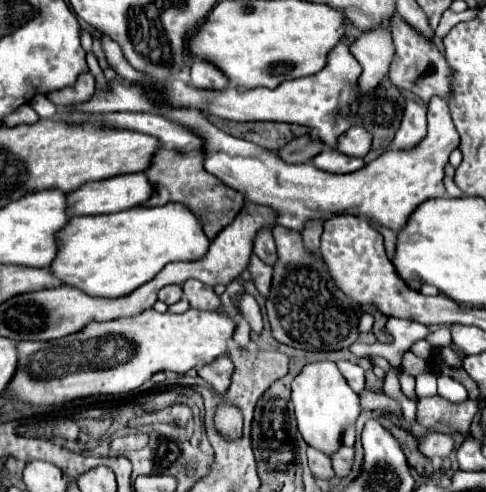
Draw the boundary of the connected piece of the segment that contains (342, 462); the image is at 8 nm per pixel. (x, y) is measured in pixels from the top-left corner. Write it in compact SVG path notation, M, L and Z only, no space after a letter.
M341 446L333 456L331 456L331 464L333 464L333 472L335 476L347 476L351 470L351 462L353 462L353 448Z

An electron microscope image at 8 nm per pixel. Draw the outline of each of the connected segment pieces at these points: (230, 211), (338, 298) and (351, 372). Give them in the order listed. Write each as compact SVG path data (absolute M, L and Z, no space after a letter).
M163 148L153 156L153 164L145 174L149 176L149 180L151 180L153 188L155 188L151 200L145 202L145 206L163 206L167 202L181 202L181 204L189 206L201 218L205 234L211 240L245 206L245 198L243 198L241 192L229 188L219 178L205 172L205 168L203 168L203 152L183 154L179 150L165 150Z
M277 226L277 262L273 266L271 294L265 308L273 338L293 348L311 352L343 350L359 338L359 312L353 300L339 288L335 290L335 282L321 254L311 254L303 246L301 234L295 234L283 226Z
M339 360L337 362L337 368L339 372L345 376L347 384L355 390L355 392L361 392L363 386L365 386L365 372L361 366L353 364L353 362L347 362L347 360Z

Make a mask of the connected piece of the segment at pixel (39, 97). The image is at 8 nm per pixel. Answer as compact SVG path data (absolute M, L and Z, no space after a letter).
M37 94L29 102L40 118L53 118L57 107L42 94Z

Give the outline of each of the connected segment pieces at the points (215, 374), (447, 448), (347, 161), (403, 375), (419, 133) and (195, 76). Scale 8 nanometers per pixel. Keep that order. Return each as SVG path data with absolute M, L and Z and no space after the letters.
M223 356L223 358L217 358L215 362L203 366L199 370L199 376L217 392L217 394L223 394L229 384L231 384L231 374L233 374L233 362Z
M433 432L429 434L421 444L419 444L419 452L427 458L439 456L439 458L447 458L455 448L455 438L453 434L441 434L441 432Z
M325 148L319 156L315 156L313 164L319 166L321 170L325 170L325 172L339 172L339 174L349 174L349 172L355 172L355 170L365 166L363 158L345 156L343 152L329 150L329 148Z
M397 369L397 376L399 376L399 382L401 382L401 390L407 398L415 398L415 378L403 370Z
M407 100L407 108L405 108L405 116L401 122L401 128L395 134L393 146L399 150L409 150L413 146L417 146L425 134L427 134L427 116L425 116L425 108L419 106L413 100Z
M195 60L191 66L191 86L203 86L213 90L223 90L229 84L227 76L207 60Z

